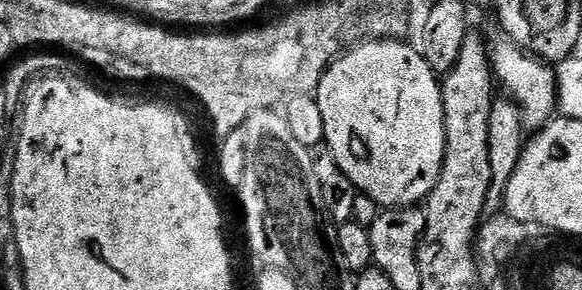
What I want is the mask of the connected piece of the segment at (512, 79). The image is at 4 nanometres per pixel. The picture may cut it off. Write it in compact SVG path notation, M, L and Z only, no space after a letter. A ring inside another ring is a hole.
M497 34L487 44L489 66L498 85L505 87L504 95L512 100L521 112L521 122L529 130L540 130L554 119L557 107L557 80L552 63L543 61L526 52L515 41Z

